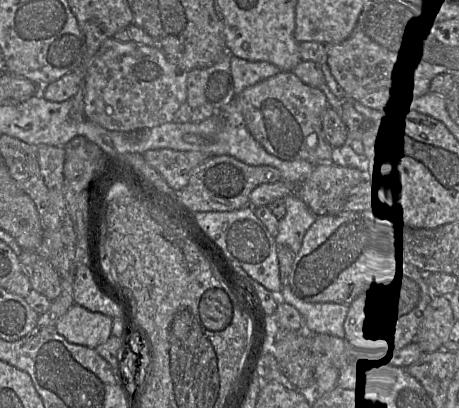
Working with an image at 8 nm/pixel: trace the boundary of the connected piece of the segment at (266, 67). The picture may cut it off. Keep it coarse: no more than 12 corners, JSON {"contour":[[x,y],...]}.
{"contour":[[231,56],[235,95],[280,73],[269,62]]}

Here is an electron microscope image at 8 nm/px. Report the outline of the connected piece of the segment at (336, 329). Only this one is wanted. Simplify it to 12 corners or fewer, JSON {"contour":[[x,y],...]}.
{"contour":[[283,285],[279,302],[301,313],[308,332],[345,339],[349,305],[305,302]]}

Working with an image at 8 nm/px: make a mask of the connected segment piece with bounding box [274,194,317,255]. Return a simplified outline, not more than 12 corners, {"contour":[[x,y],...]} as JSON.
{"contour":[[295,194],[284,198],[286,214],[275,241],[296,255],[316,216]]}

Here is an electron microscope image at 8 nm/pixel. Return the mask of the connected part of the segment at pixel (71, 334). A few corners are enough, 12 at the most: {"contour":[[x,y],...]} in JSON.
{"contour":[[72,304],[55,328],[68,342],[95,349],[113,318]]}

